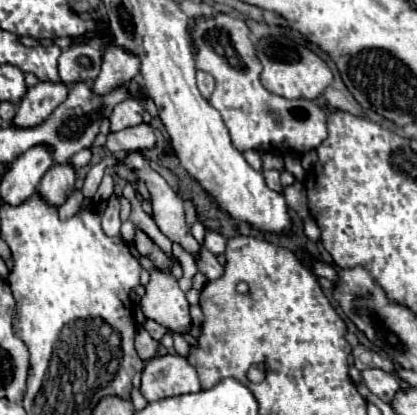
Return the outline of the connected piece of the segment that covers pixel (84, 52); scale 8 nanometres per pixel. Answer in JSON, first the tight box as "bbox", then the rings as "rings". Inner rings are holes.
{"bbox":[58,44,102,84],"rings":[[[74,44],[58,58],[58,74],[64,84],[96,80],[100,72],[102,52],[90,44]]]}

